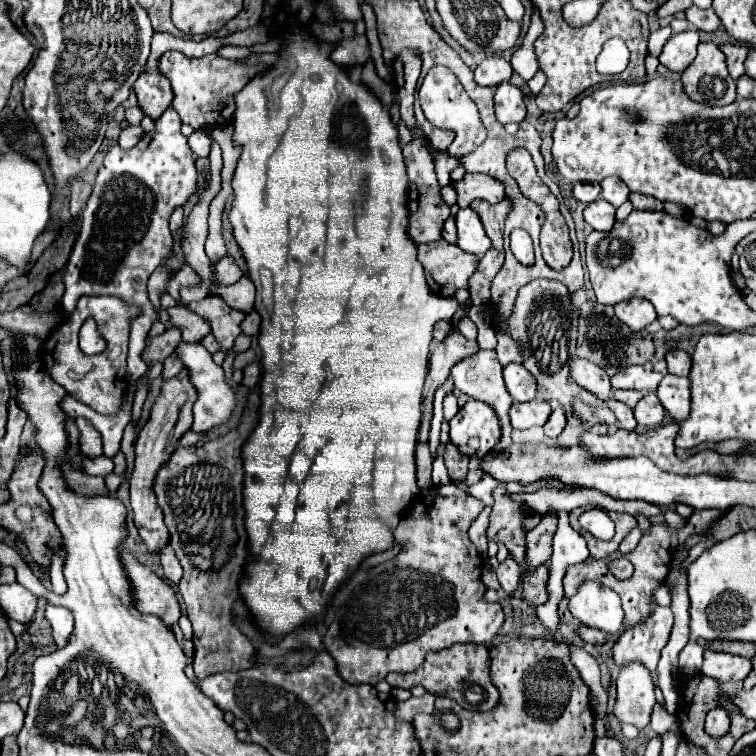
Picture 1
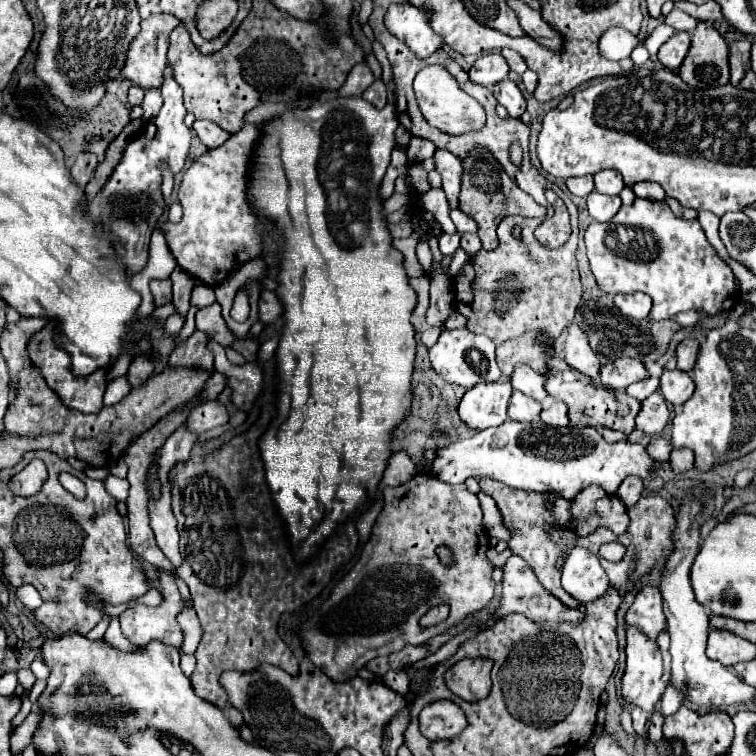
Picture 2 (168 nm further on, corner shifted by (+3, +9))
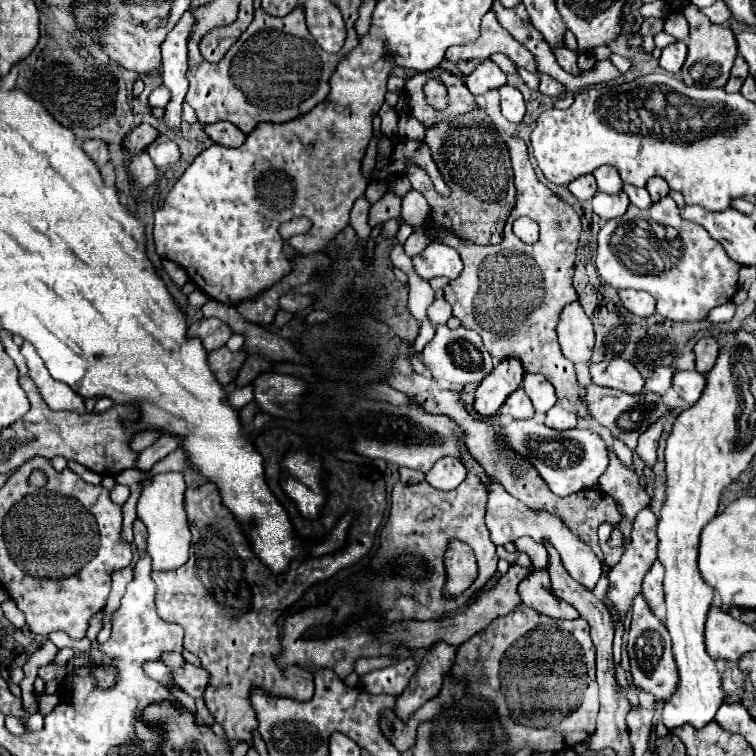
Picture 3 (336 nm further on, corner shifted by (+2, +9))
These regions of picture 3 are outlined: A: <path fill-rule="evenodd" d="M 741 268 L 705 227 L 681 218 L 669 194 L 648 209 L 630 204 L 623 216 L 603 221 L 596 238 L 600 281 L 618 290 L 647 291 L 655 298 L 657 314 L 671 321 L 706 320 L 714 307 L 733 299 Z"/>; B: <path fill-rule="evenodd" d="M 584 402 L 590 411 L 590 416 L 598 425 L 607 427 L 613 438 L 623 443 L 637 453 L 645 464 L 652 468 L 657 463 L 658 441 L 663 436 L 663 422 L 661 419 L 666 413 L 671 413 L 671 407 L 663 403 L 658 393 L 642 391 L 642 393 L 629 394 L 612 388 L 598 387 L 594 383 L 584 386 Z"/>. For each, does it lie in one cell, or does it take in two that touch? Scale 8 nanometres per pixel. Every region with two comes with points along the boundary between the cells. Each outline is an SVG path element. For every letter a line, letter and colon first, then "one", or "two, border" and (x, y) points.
A: one
B: two, border (660, 420), (653, 422), (638, 436), (637, 444), (633, 449)

